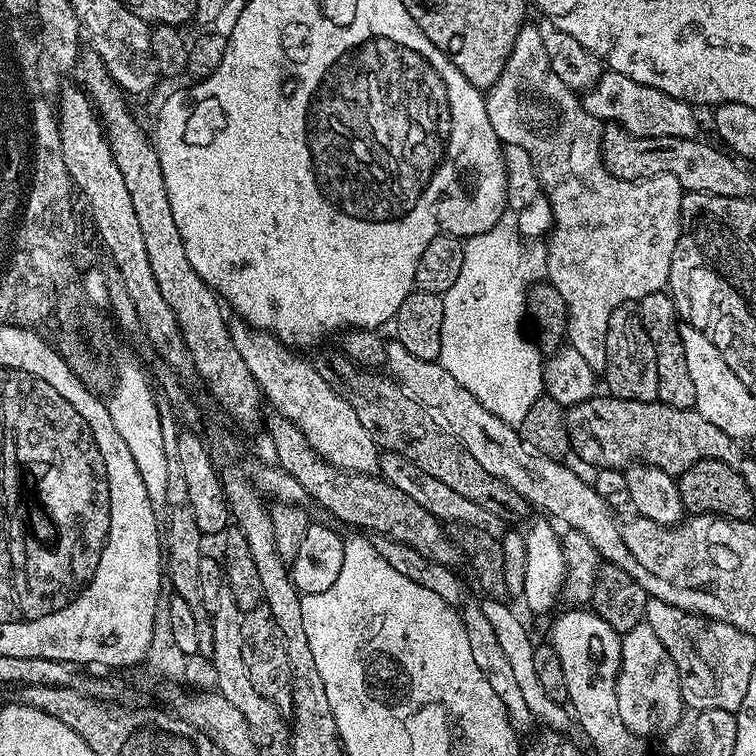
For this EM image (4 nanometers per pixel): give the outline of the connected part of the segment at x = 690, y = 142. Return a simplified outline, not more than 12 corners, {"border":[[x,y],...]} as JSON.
{"border":[[608,124],[604,168],[619,180],[674,174],[690,192],[751,197],[727,151],[700,138],[632,136]]}

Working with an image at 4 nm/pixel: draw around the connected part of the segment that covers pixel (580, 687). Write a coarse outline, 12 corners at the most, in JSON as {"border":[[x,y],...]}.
{"border":[[573,607],[552,624],[567,703],[589,745],[625,728],[621,633]]}

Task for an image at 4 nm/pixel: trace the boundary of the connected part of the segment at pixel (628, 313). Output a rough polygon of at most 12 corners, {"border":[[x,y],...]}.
{"border":[[632,304],[610,314],[607,391],[658,397],[656,348]]}

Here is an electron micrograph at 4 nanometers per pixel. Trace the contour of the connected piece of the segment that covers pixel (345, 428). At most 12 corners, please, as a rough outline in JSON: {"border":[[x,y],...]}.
{"border":[[270,332],[230,338],[272,412],[328,464],[372,474],[365,417]]}

